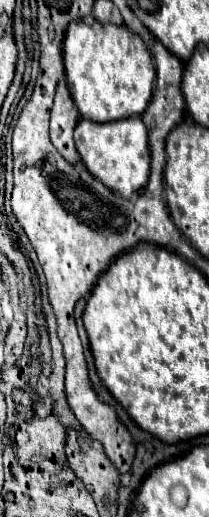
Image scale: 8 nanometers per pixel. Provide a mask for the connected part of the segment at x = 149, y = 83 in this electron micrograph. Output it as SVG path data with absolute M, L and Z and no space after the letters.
M72 21L72 25L68 25L66 39L64 39L64 67L66 67L68 89L84 119L106 123L106 121L142 115L152 99L152 87L156 79L152 53L148 51L144 41L136 33L132 33L126 25L112 25L112 23L98 23L98 21L86 25L84 21Z

